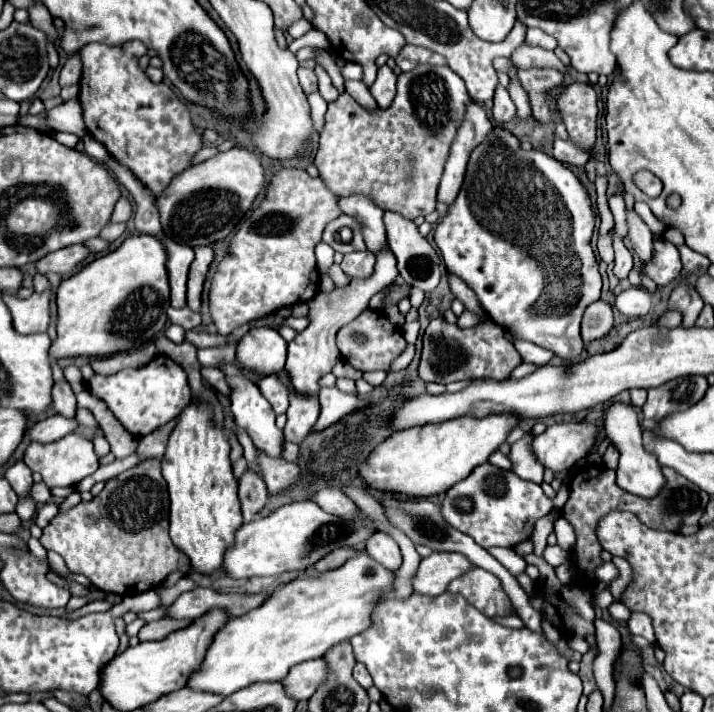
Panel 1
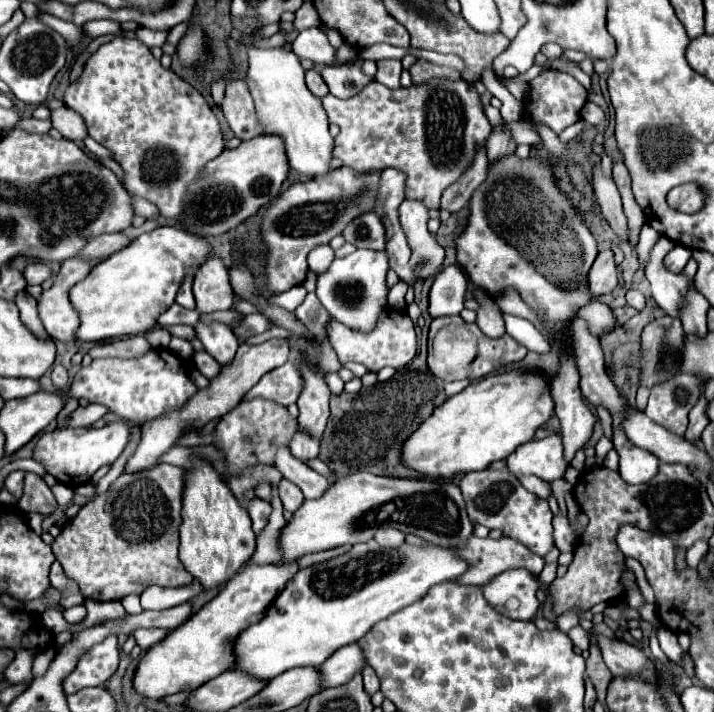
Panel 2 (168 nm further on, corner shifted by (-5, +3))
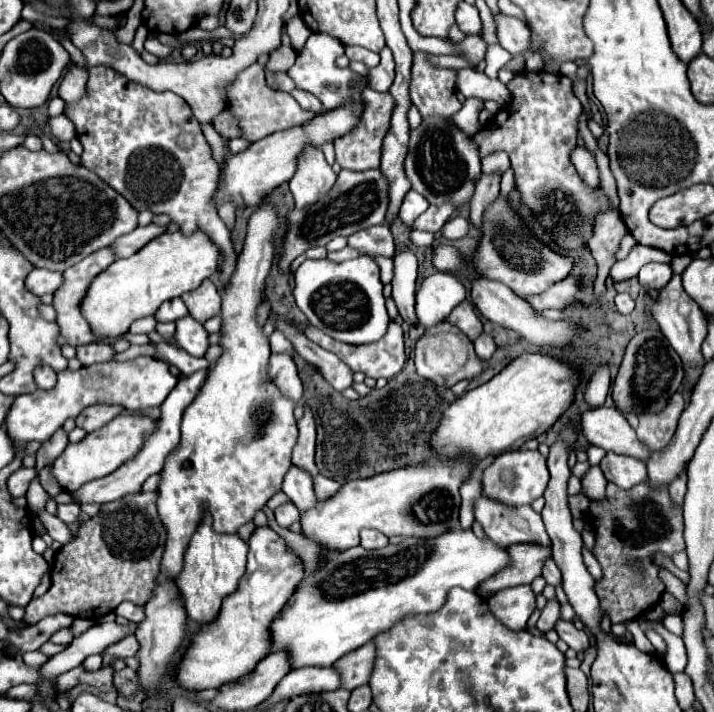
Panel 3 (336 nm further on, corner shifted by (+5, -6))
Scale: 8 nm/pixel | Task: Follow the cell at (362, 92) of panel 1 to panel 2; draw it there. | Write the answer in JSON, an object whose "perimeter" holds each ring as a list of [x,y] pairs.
{"perimeter":[[[319,28],[301,30],[299,36],[293,40],[293,52],[299,58],[309,58],[311,62],[319,64],[335,64],[335,48],[329,44],[327,36]]]}

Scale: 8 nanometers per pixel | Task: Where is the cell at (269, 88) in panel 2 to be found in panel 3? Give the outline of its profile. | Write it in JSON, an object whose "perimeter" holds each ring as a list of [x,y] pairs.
{"perimeter":[[[307,145],[297,159],[297,171],[289,181],[289,189],[295,197],[295,207],[305,207],[321,199],[335,183],[337,175],[325,161],[323,151],[315,145]]]}

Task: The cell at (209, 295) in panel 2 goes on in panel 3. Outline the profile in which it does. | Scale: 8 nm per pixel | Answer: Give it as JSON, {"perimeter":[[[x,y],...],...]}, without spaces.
{"perimeter":[[[205,279],[195,291],[185,293],[181,299],[189,309],[189,315],[199,323],[205,323],[221,313],[221,295],[209,279]]]}

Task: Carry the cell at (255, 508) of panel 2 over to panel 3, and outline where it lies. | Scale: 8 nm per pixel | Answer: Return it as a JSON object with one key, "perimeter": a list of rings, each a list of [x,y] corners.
{"perimeter":[[[267,525],[255,527],[255,531],[249,537],[249,559],[247,559],[247,571],[239,579],[239,589],[235,589],[231,595],[223,599],[219,615],[211,621],[201,625],[201,629],[193,635],[191,645],[187,647],[183,659],[177,665],[175,679],[177,685],[187,689],[187,691],[203,691],[203,689],[217,689],[223,683],[237,681],[239,677],[247,675],[253,671],[253,667],[267,655],[269,651],[269,623],[271,619],[283,609],[295,587],[299,585],[301,577],[305,575],[301,561],[285,547],[283,539],[269,529]]]}

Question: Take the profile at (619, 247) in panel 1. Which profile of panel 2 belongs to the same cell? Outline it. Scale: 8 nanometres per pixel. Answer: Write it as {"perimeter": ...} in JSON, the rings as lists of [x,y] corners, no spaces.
{"perimeter":[[[597,164],[593,168],[593,188],[595,188],[597,200],[599,200],[601,212],[607,218],[609,226],[615,230],[615,234],[621,240],[627,240],[627,218],[625,218],[623,208],[621,208],[621,198],[619,198],[617,184],[613,182],[613,178],[603,174],[601,164]]]}

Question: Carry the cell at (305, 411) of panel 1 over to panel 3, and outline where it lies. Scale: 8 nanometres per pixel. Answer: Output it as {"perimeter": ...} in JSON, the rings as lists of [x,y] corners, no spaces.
{"perimeter":[[[291,465],[289,473],[283,479],[283,493],[297,505],[297,509],[303,513],[305,509],[311,509],[317,505],[317,497],[313,493],[311,475],[305,473],[305,469],[297,469],[297,465]]]}

